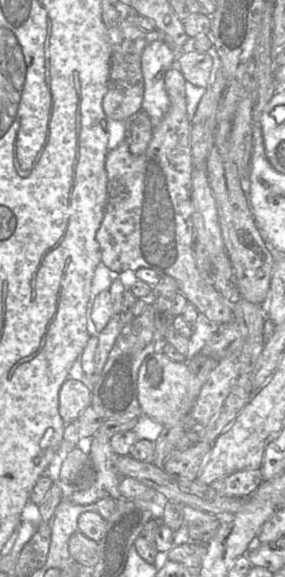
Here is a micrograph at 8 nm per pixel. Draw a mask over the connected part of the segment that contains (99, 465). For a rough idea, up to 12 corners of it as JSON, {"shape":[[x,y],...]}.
{"shape":[[97,433],[89,440],[96,471],[87,489],[65,499],[89,505],[104,498],[124,499],[111,438]]}

